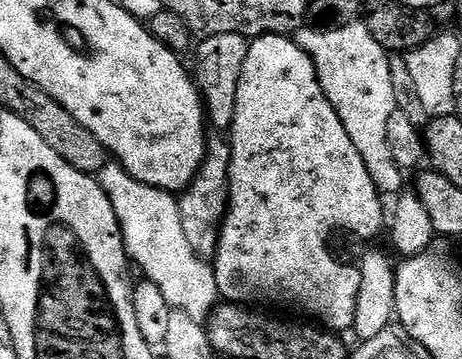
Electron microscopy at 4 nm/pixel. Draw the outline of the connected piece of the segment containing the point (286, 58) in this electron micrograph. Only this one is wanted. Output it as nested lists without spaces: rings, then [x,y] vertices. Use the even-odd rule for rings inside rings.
[[[256,36],[248,43],[245,62],[241,66],[241,82],[237,82],[237,110],[233,114],[233,122],[229,129],[231,145],[230,171],[230,205],[219,229],[218,251],[213,259],[215,277],[220,297],[232,304],[244,306],[267,306],[263,304],[280,304],[283,308],[296,308],[304,312],[312,321],[318,322],[324,329],[336,334],[343,334],[346,328],[356,327],[355,311],[357,310],[357,294],[361,287],[361,274],[353,263],[342,264],[339,261],[347,242],[359,244],[373,239],[385,226],[385,212],[375,213],[375,203],[381,194],[361,158],[357,154],[357,146],[353,146],[353,138],[345,130],[337,110],[329,102],[321,82],[317,78],[317,70],[299,45],[291,36]]]

